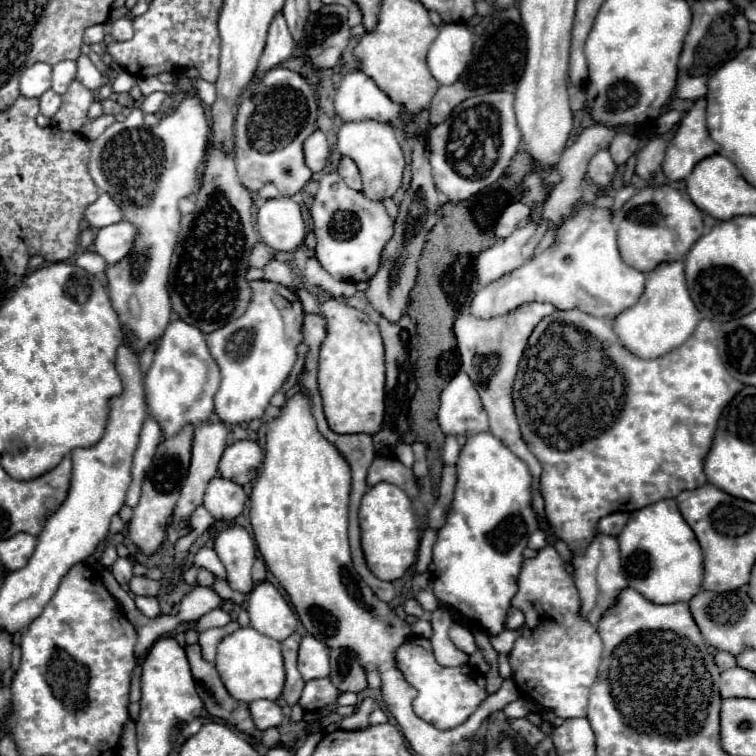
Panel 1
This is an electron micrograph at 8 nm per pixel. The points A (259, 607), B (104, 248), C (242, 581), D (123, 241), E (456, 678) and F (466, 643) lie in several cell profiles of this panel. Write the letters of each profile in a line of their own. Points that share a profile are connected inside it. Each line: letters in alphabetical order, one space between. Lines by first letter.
A
B D
C
E
F

